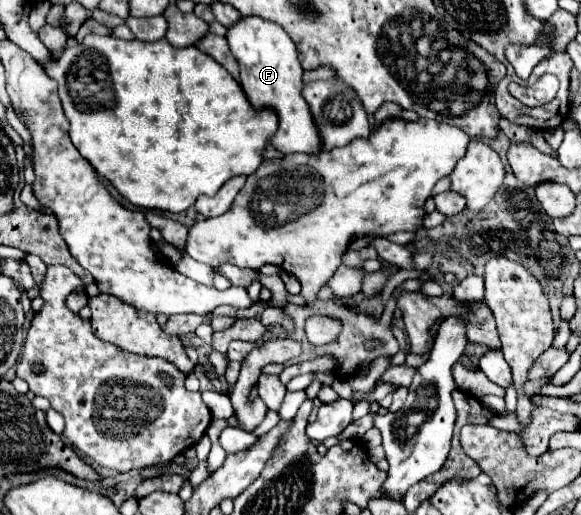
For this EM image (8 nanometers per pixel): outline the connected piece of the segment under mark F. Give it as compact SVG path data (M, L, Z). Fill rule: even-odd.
M247 16L227 30L227 42L233 56L239 60L241 86L253 108L255 110L269 108L279 118L279 128L269 138L269 144L281 154L293 154L293 152L319 154L323 150L321 148L323 142L317 124L313 120L313 114L309 110L309 104L301 94L303 68L299 64L293 40L283 32L281 26L267 22L263 18Z

